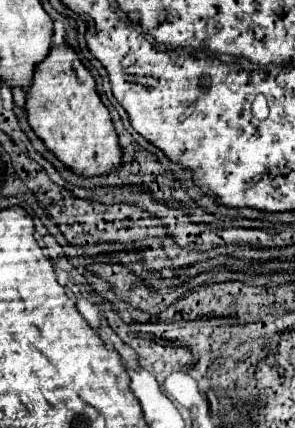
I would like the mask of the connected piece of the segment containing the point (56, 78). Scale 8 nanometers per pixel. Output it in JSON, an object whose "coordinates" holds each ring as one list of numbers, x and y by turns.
{"coordinates":[[52,46,48,58,36,66,26,96,26,114,36,136,74,174,84,178,106,176,122,166,122,148,110,112,96,92,92,74,82,66,70,46]]}

